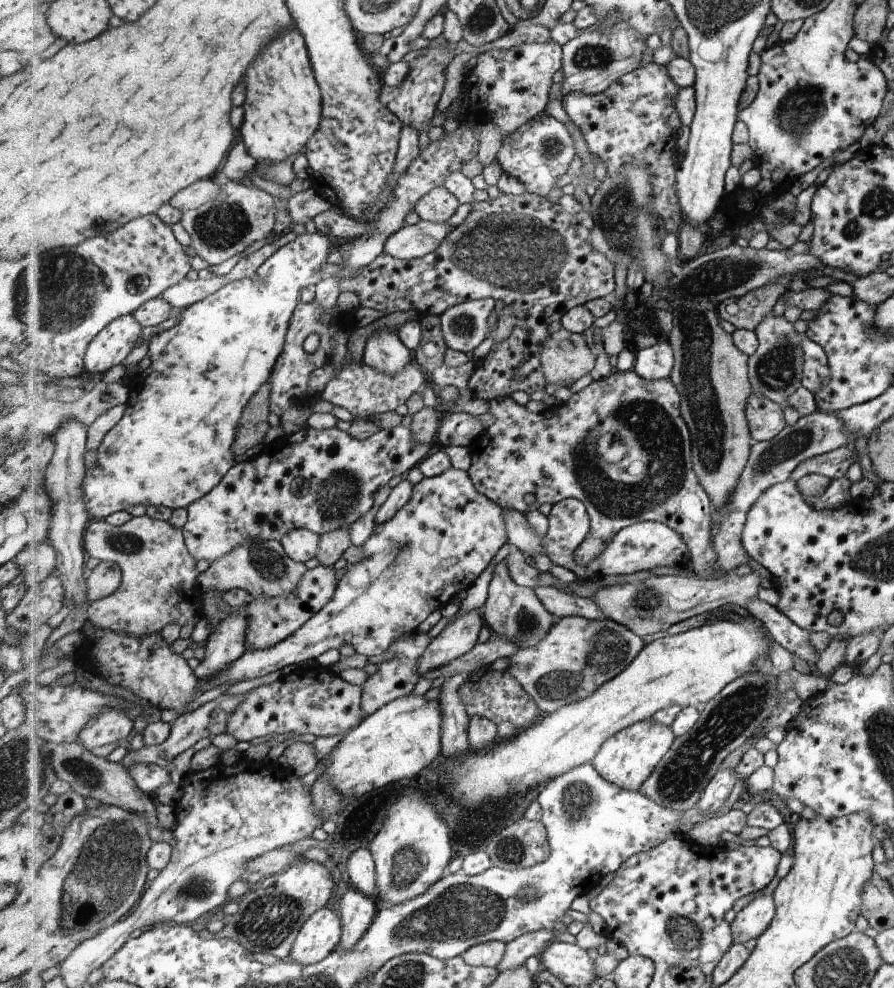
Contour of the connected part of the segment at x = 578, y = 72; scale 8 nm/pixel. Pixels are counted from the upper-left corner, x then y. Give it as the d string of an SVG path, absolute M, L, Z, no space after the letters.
M627 22L615 24L605 30L587 32L577 36L563 46L562 72L564 79L561 82L562 98L572 93L583 95L599 95L606 92L615 82L625 74L634 72L642 64L645 38L640 31L633 29Z

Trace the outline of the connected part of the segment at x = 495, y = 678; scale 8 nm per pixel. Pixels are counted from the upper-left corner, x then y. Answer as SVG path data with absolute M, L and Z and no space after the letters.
M491 665L483 666L467 674L460 688L460 696L470 720L480 717L491 720L497 726L507 722L514 725L520 732L532 728L543 715L537 702L525 691L517 678L510 674L509 670L495 670Z

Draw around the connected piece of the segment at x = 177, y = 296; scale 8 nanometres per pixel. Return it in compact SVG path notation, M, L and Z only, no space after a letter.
M223 276L211 278L210 280L186 280L170 287L163 292L162 298L175 308L189 307L197 302L203 301L211 294L219 291L222 287L231 282L225 283Z

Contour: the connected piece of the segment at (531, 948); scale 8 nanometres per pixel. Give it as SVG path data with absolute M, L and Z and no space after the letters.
M540 929L525 935L522 935L515 942L508 944L506 958L501 962L499 971L507 971L522 965L535 956L540 958L541 954L548 948L549 944L554 941L556 932L551 929Z

